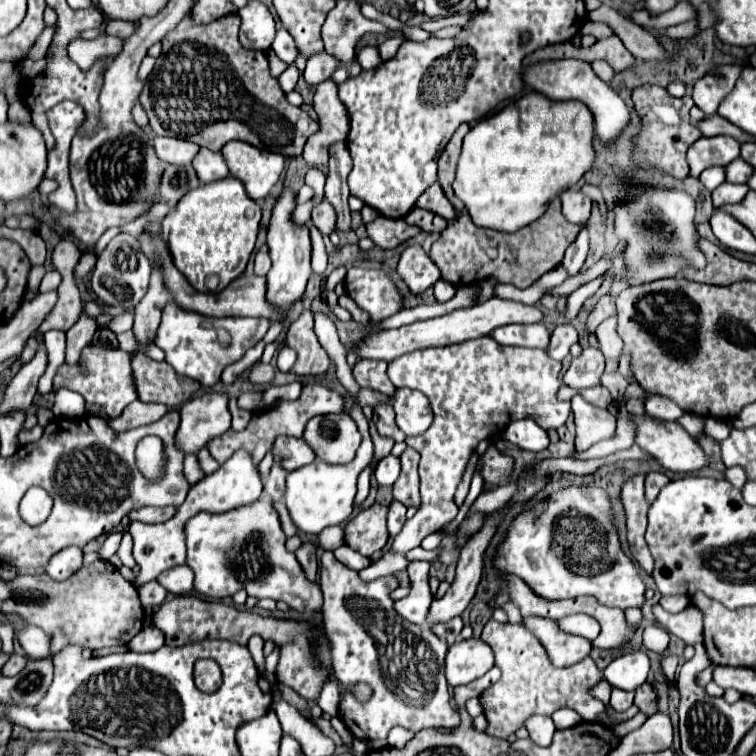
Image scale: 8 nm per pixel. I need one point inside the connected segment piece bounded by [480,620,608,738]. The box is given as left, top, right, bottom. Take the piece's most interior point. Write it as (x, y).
(529, 685)

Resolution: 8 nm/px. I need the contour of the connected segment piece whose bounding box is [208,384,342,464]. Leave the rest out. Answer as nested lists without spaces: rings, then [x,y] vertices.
[[[306,384],[302,388],[302,394],[298,400],[294,402],[280,402],[278,406],[272,406],[270,410],[260,410],[260,412],[254,412],[252,414],[252,420],[250,424],[242,430],[242,432],[234,432],[234,430],[228,430],[224,436],[220,436],[218,440],[210,442],[208,444],[208,450],[210,454],[214,456],[214,460],[218,464],[224,464],[238,448],[246,448],[252,456],[254,456],[254,464],[260,464],[260,460],[264,458],[264,454],[272,448],[274,440],[278,436],[294,436],[294,438],[302,438],[302,432],[304,432],[304,426],[310,418],[318,416],[318,414],[332,414],[332,412],[342,412],[342,398],[324,388],[324,386],[314,386],[314,384]]]

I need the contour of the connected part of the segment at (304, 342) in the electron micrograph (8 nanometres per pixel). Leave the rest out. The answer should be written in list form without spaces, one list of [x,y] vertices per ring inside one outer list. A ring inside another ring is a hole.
[[[302,310],[302,314],[292,320],[286,334],[286,346],[298,352],[298,360],[290,372],[294,374],[322,374],[326,372],[330,360],[326,350],[320,346],[314,334],[312,310]]]

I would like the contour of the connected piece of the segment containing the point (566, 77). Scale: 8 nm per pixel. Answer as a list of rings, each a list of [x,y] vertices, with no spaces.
[[[550,60],[546,64],[534,64],[524,70],[524,82],[550,100],[578,100],[586,104],[594,116],[594,136],[604,148],[614,146],[614,142],[632,120],[632,112],[628,110],[624,100],[594,74],[590,64],[582,60]]]

